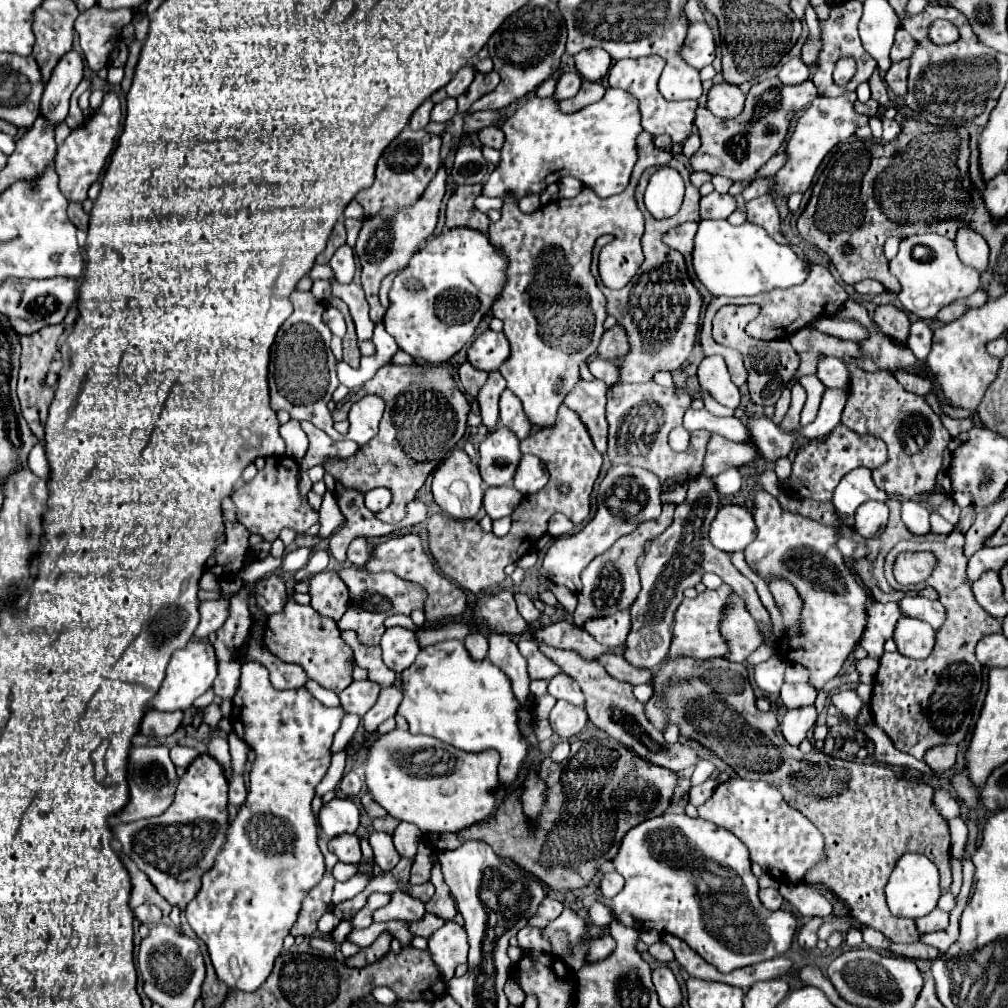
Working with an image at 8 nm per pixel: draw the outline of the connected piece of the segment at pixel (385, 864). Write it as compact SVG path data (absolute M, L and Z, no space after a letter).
M372 831L370 833L370 847L374 851L374 861L382 871L390 871L400 861L400 855L392 843L392 835L388 835L388 833Z

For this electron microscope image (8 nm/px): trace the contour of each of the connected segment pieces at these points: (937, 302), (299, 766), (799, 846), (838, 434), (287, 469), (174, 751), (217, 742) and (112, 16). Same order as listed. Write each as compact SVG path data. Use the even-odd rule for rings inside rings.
M924 233L924 235L912 235L900 241L898 255L888 261L890 273L900 281L902 291L898 293L900 303L906 311L918 315L920 319L936 319L938 311L956 299L970 297L978 287L978 271L962 265L962 261L956 255L954 241L940 237L936 233ZM916 245L922 245L928 249L928 261L918 261L912 257L912 251Z
M254 661L242 665L240 687L238 687L238 691L236 691L236 695L234 695L234 699L232 699L232 705L234 705L234 707L232 707L232 713L230 713L232 727L234 727L236 735L238 735L242 741L246 741L246 743L252 747L252 751L256 753L256 761L252 763L252 769L250 769L250 791L248 791L246 803L240 807L238 815L230 821L230 827L228 827L228 831L226 831L226 841L224 841L224 845L222 845L222 851L216 855L212 869L204 875L204 885L206 885L206 887L202 887L202 889L206 889L208 893L204 893L204 895L210 895L212 899L206 901L206 903L204 903L204 901L198 903L198 893L196 893L196 897L188 903L188 907L186 907L184 913L186 913L186 919L188 919L190 927L194 929L194 933L206 943L208 955L210 955L210 959L212 959L212 965L214 965L218 979L224 981L230 989L256 991L256 989L268 979L268 975L270 975L270 971L272 971L272 967L274 967L274 961L276 961L278 953L282 951L282 941L284 941L284 937L290 933L290 927L292 927L294 921L296 921L296 915L298 915L298 909L300 909L300 905L302 905L304 895L306 895L314 885L318 885L318 881L322 881L322 877L324 877L324 855L322 855L322 851L320 851L320 847L318 847L316 819L314 819L314 813L312 813L310 803L312 803L312 799L314 799L314 789L316 789L316 785L322 781L326 769L330 767L330 757L332 757L332 755L330 755L330 745L332 745L334 733L338 731L338 727L340 727L340 723L342 723L346 711L344 711L342 707L326 707L326 705L322 705L322 703L320 703L318 699L314 699L304 687L300 687L300 689L288 689L288 691L278 691L278 689L274 689L272 683L270 683L270 679L268 679L266 667L260 665L260 663L254 663Z
M730 779L720 783L714 795L698 807L698 813L702 819L736 833L736 837L750 849L750 859L782 883L802 883L810 865L824 855L822 833L818 833L802 813L790 807L782 793L764 781Z
M840 423L828 433L828 439L824 443L808 441L798 447L796 459L792 463L792 475L782 485L790 495L810 497L816 501L830 501L834 495L834 489L838 487L840 479L850 471L850 467L876 469L878 465L882 465L882 461L886 461L886 445L882 439L862 437Z
M266 457L266 467L260 469L252 481L232 491L230 499L236 505L238 523L242 523L248 533L260 535L266 541L278 539L278 533L284 527L308 529L318 521L318 513L314 513L298 495L298 463L290 457Z
M174 745L174 747L170 749L170 757L172 757L172 761L174 761L176 767L184 767L184 769L186 769L186 767L198 757L198 751L194 751L194 749L190 749L190 747Z
M214 737L210 743L208 743L208 755L214 757L220 765L222 765L222 771L226 775L226 779L230 781L232 777L232 761L230 761L230 751L228 751L228 743L220 737Z
M98 3L78 15L76 31L80 35L86 65L92 71L108 65L110 55L118 45L120 31L132 21L132 17L132 9L102 9Z

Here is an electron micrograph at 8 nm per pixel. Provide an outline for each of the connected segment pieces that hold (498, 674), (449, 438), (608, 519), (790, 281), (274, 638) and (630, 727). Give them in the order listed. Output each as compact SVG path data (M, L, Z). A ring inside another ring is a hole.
M442 641L436 647L422 649L414 665L402 673L402 679L404 699L398 707L398 715L406 717L410 733L436 737L466 753L496 749L500 753L500 787L518 779L530 743L524 741L518 727L520 705L506 673L488 659L474 661L460 641Z
M384 365L370 381L362 385L360 391L356 391L340 409L332 413L333 421L347 419L350 407L364 395L380 395L386 401L380 433L368 445L360 447L352 457L348 457L346 463L326 459L322 467L338 483L360 493L374 487L390 489L392 501L388 511L378 513L378 519L386 523L398 523L406 515L406 503L416 497L416 491L424 485L426 477L462 439L470 405L450 371L442 365Z
M618 465L612 467L606 477L600 483L598 489L598 511L590 523L586 523L580 531L556 539L550 549L544 555L544 569L548 571L548 579L556 585L568 587L572 593L582 591L580 573L582 569L598 555L606 553L622 535L632 533L642 521L656 519L662 511L660 505L660 481L654 477L654 473L646 473L646 469L630 467L630 465Z
M704 219L700 221L694 241L696 247L692 257L696 277L716 297L758 295L772 289L787 289L795 284L801 284L810 271L808 261L798 257L790 245L776 243L760 225L754 223L734 227L728 221Z
M290 599L282 613L272 615L268 619L262 643L278 659L300 665L306 671L308 679L320 683L322 687L334 693L341 693L352 683L352 669L354 669L352 649L340 637L336 621L330 617L322 617L310 605L300 605L294 599Z
M540 645L540 649L556 665L560 665L566 675L570 675L570 677L574 677L574 681L578 681L580 689L586 695L588 719L598 729L606 731L616 741L628 745L634 753L638 753L638 757L642 757L650 763L656 763L660 767L666 767L670 771L680 771L680 769L686 769L690 765L696 765L696 761L698 761L696 753L688 745L682 745L682 743L668 745L664 735L650 725L650 721L644 715L644 705L640 701L636 701L630 683L624 683L624 681L610 677L598 661L586 661L586 659L578 657L578 653L570 653L570 651L564 651L564 649L546 649L546 645Z

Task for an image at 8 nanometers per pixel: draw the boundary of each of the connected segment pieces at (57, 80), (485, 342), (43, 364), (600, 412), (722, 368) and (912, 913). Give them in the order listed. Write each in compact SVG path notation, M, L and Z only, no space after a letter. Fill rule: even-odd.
M70 51L54 67L40 105L40 115L48 123L52 123L52 127L58 127L66 119L70 95L74 93L82 77L84 77L84 61L76 51Z
M484 331L474 339L468 349L468 361L480 371L498 371L500 365L510 357L510 343L504 333Z
M58 323L58 325L48 325L36 333L22 335L22 361L20 361L22 365L20 365L20 379L18 379L18 399L20 399L20 407L22 407L22 415L26 423L30 425L32 433L42 439L42 445L44 445L44 425L48 417L48 407L54 399L54 387L44 387L42 383L48 375L48 367L54 361L54 355L58 353L58 341L64 333L66 333L64 323Z
M580 379L574 391L564 399L564 405L574 413L578 413L580 421L586 425L594 441L594 447L600 453L606 453L606 437L608 437L608 423L604 417L606 391L608 385L604 381Z
M720 355L704 357L696 371L702 387L714 395L714 399L730 409L740 407L740 391L732 383L730 373L726 369L726 363Z
M906 853L900 857L896 863L888 885L886 885L886 901L890 907L890 913L896 917L908 917L908 919L918 919L928 915L940 899L940 885L938 885L938 869L936 865L918 853Z

